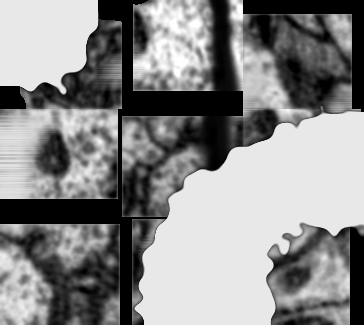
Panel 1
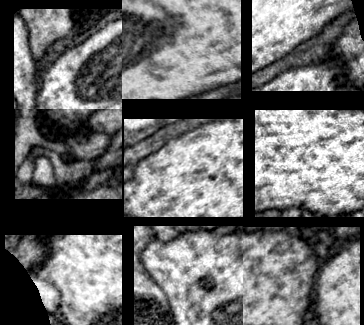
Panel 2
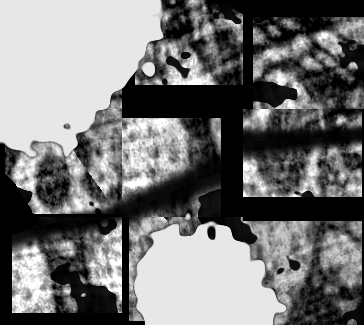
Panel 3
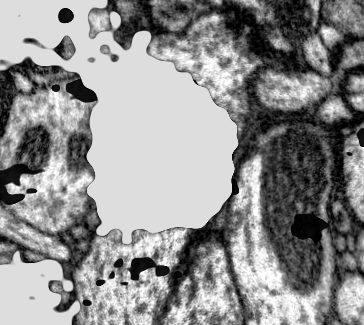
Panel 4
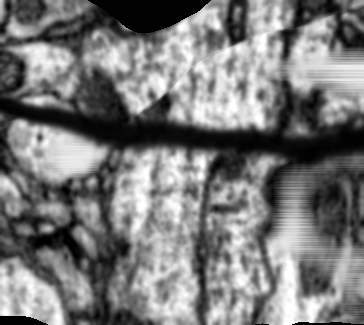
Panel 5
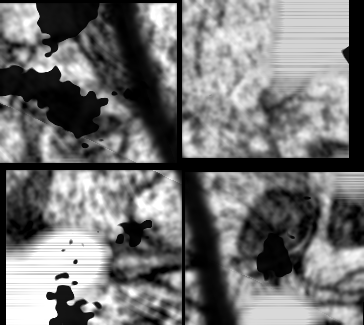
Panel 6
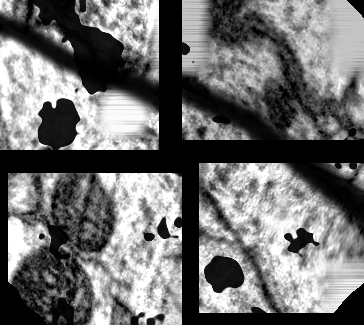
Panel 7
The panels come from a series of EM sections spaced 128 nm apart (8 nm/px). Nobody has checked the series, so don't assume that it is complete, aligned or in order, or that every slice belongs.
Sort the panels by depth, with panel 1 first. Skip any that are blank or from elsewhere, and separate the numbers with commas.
1, 2, 3, 4, 5, 6, 7

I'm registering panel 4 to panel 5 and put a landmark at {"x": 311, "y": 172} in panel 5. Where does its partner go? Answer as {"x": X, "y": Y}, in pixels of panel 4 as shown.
{"x": 280, "y": 209}

